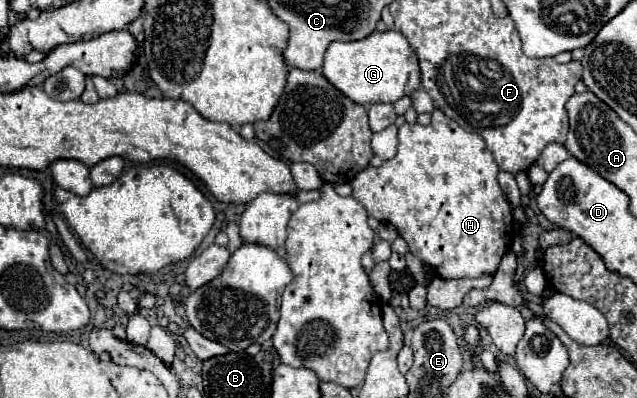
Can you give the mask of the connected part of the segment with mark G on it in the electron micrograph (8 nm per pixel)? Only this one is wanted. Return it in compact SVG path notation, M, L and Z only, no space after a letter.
M375 31L369 37L361 39L361 41L335 41L329 45L327 53L325 53L325 63L323 63L323 75L341 91L345 93L349 99L353 99L355 103L361 105L371 105L371 103L395 103L397 99L405 97L405 95L413 95L419 85L421 85L421 69L419 69L419 61L417 55L413 51L413 47L409 45L407 37L401 35L399 31Z

